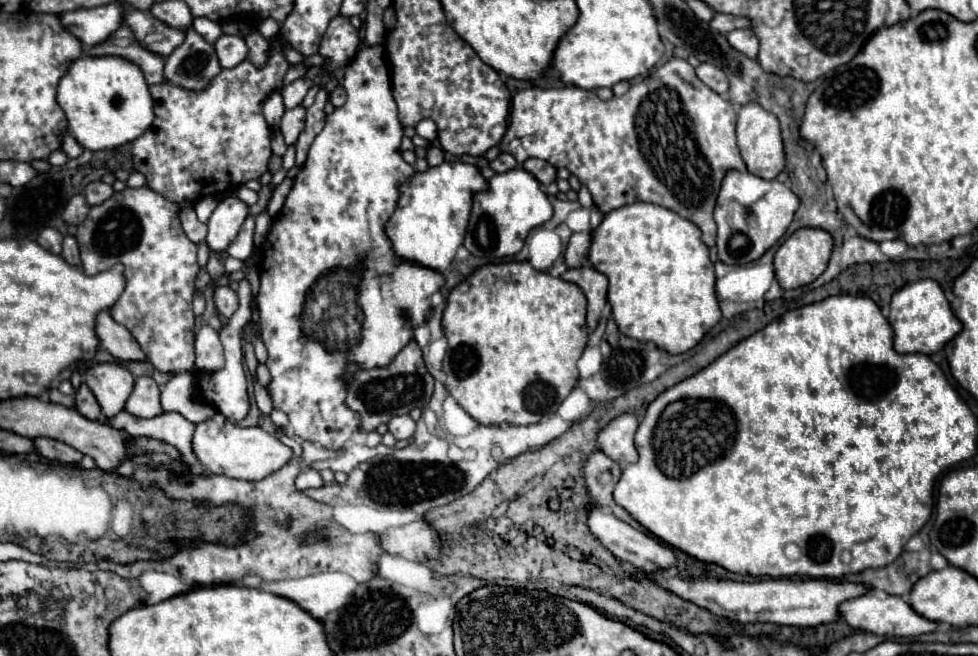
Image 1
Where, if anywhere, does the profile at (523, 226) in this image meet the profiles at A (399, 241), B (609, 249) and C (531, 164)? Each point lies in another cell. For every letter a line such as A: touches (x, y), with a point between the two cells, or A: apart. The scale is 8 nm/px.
A: touches (470, 210)
B: apart
C: touches (532, 175)

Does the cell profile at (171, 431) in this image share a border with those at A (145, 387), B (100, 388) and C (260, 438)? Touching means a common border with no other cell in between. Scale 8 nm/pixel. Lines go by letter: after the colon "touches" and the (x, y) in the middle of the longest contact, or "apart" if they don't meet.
A: touches (141, 417)
B: touches (114, 415)
C: touches (194, 451)

